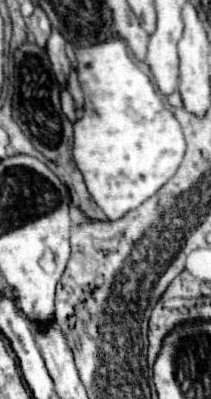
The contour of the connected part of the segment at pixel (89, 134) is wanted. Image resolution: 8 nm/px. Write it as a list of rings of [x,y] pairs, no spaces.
[[[109,35],[103,43],[95,43],[95,47],[75,47],[75,55],[85,105],[83,117],[75,123],[73,157],[83,173],[91,197],[103,209],[107,219],[115,221],[127,211],[137,209],[175,175],[185,153],[185,139],[179,121],[155,89],[151,77],[143,73],[129,55],[125,39],[119,39],[119,35]]]

